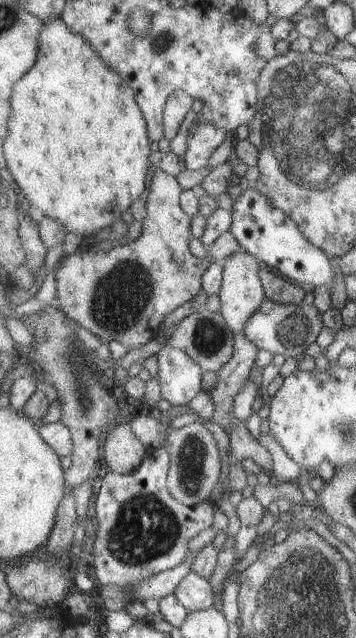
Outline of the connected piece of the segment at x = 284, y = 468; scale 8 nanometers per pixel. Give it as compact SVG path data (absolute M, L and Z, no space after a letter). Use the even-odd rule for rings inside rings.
M273 432L263 433L259 438L263 445L273 453L275 459L275 476L283 483L299 484L302 477L303 466L281 445L281 441Z

